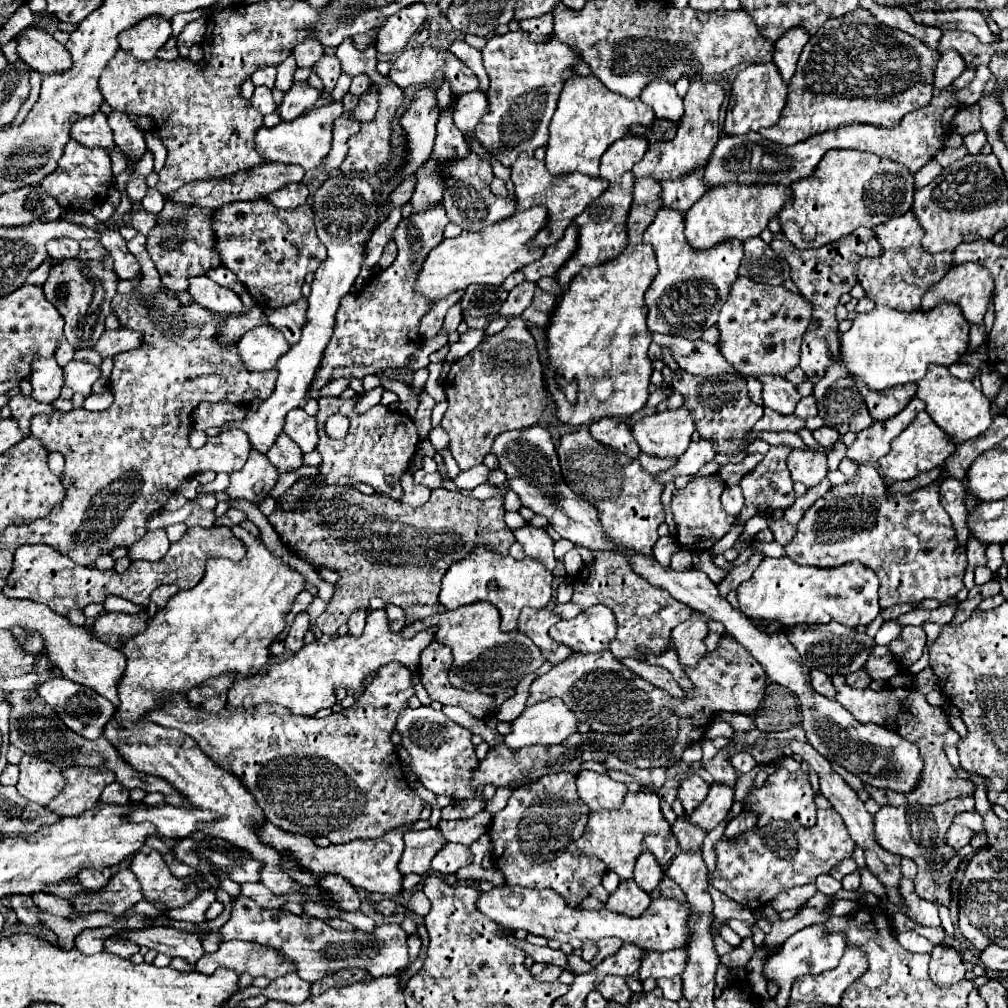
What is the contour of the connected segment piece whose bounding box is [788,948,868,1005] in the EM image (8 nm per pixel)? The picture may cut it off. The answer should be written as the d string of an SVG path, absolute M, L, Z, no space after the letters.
M848 949L840 959L838 967L824 971L820 975L804 975L796 985L792 985L788 1005L798 1001L802 1003L822 1003L822 1005L838 1005L844 989L856 981L858 973L868 967L868 961L860 949Z

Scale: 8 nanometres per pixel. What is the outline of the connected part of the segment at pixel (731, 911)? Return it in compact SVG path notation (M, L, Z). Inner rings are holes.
M712 883L708 885L708 891L714 899L714 924L716 927L713 937L720 936L720 930L724 923L732 917L736 919L742 919L742 921L754 921L752 917L752 911L748 907L738 907L736 901L732 901L728 895L724 895L722 891L718 891Z

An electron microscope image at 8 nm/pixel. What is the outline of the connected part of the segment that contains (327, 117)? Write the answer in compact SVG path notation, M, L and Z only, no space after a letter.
M330 103L316 107L304 115L300 115L294 121L280 121L276 127L260 127L256 131L254 143L256 151L272 163L284 163L284 165L300 165L306 171L308 169L318 169L320 161L328 155L330 151L330 141L332 141L332 129L334 129L334 119L342 117L342 103Z

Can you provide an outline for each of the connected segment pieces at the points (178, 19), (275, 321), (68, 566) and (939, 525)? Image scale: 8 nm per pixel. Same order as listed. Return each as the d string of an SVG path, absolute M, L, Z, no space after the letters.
M196 9L196 11L192 11L192 13L180 13L180 15L176 15L174 19L172 19L172 29L174 29L174 37L178 37L180 35L180 31L184 29L184 25L188 23L188 21L194 21L194 19L198 19L198 17L202 17L204 15L204 9Z
M302 297L296 305L280 307L280 309L264 309L268 325L276 327L290 345L294 345L300 337L300 325L304 325L304 313L308 309L306 299Z
M192 527L180 541L174 541L168 553L160 561L132 561L124 573L98 571L94 567L84 567L72 563L70 557L54 551L48 545L24 545L14 553L14 567L6 577L2 593L6 597L30 599L48 605L58 615L66 615L72 609L84 609L90 603L104 603L108 595L124 597L136 605L146 607L150 603L150 593L166 583L176 583L180 589L194 587L202 575L208 559L230 559L242 561L246 557L246 547L236 539L228 527Z
M860 465L856 479L832 487L806 511L794 539L786 545L786 555L798 565L814 567L860 561L880 579L882 609L924 597L944 603L962 589L966 569L966 551L958 545L952 521L940 505L938 485L888 497L884 479L872 465Z

